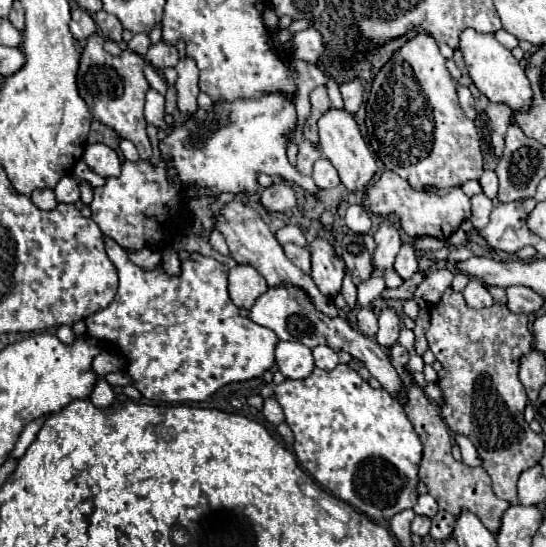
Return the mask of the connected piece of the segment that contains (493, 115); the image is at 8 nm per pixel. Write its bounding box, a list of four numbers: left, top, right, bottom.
[469,84,513,170]

